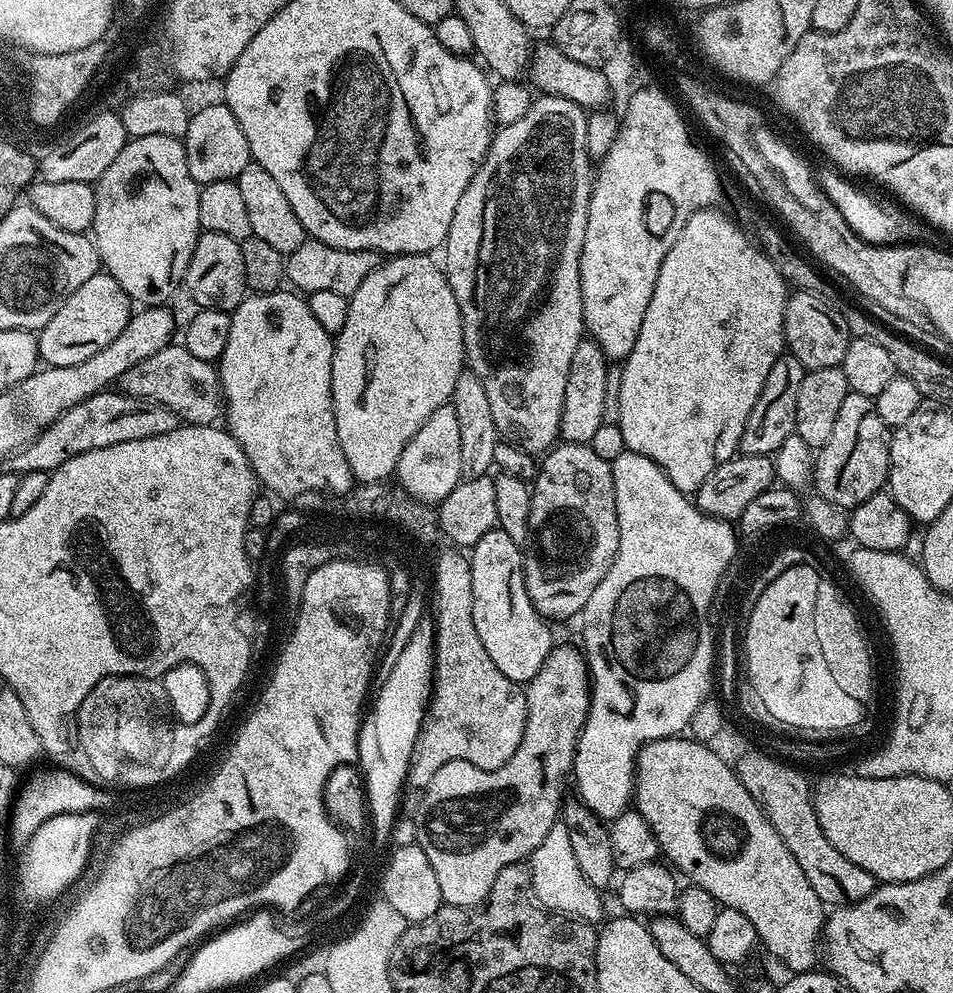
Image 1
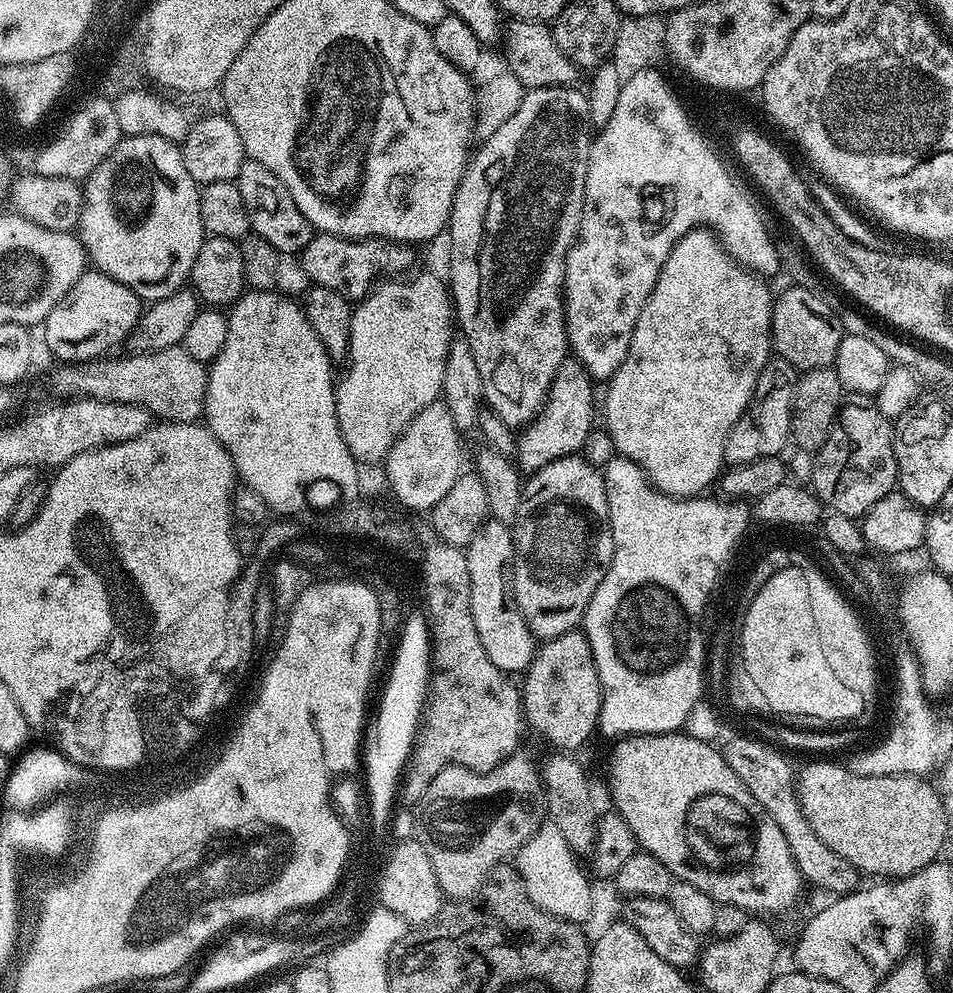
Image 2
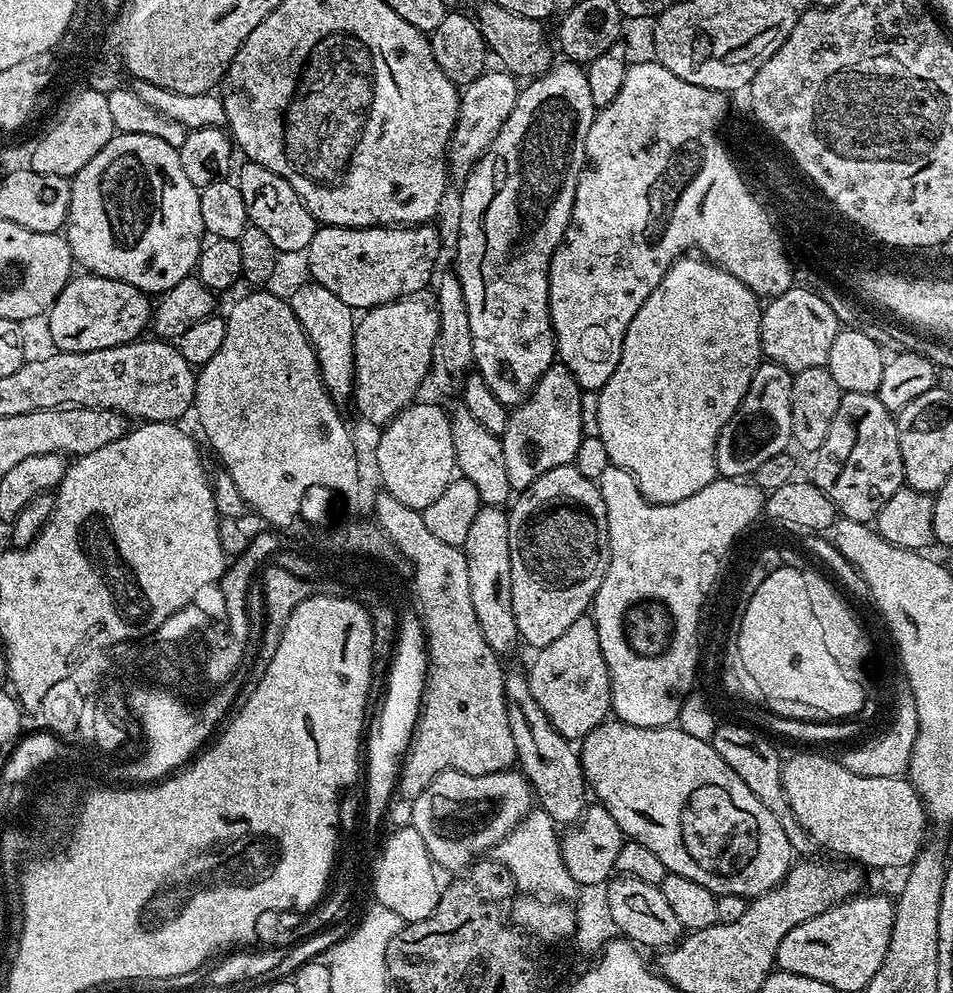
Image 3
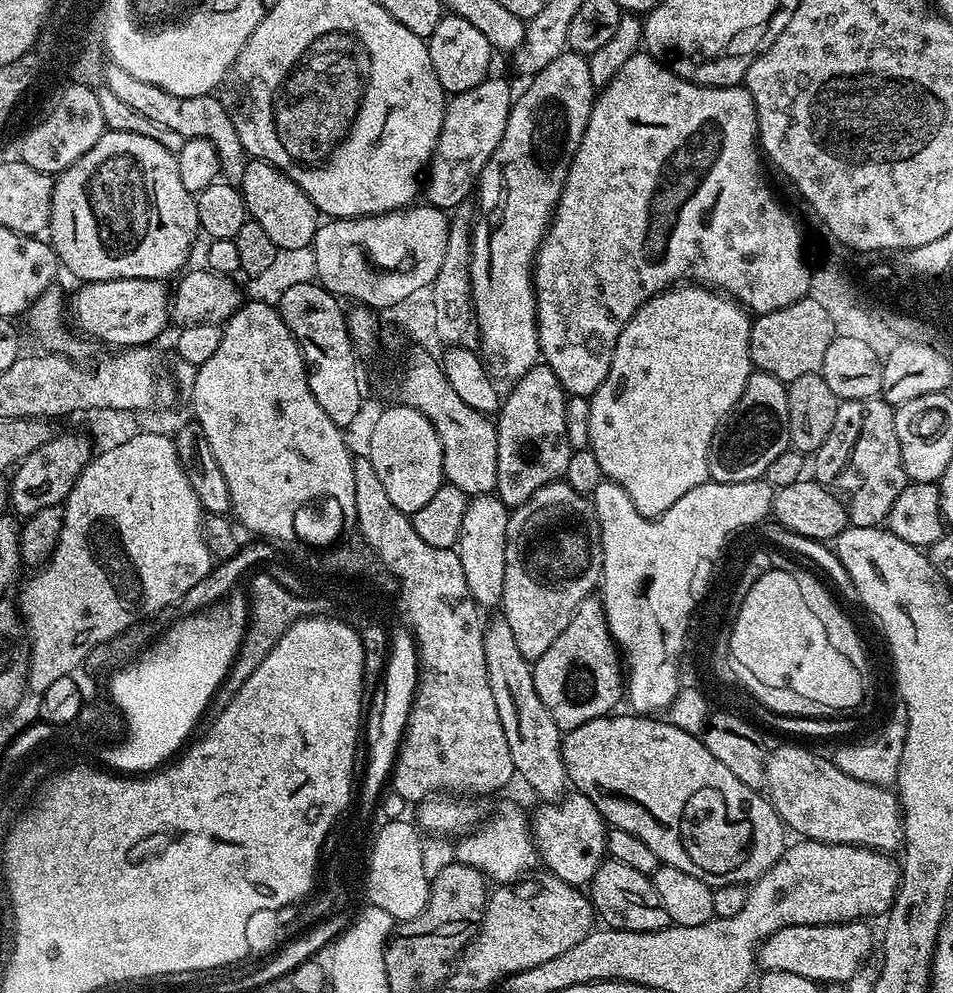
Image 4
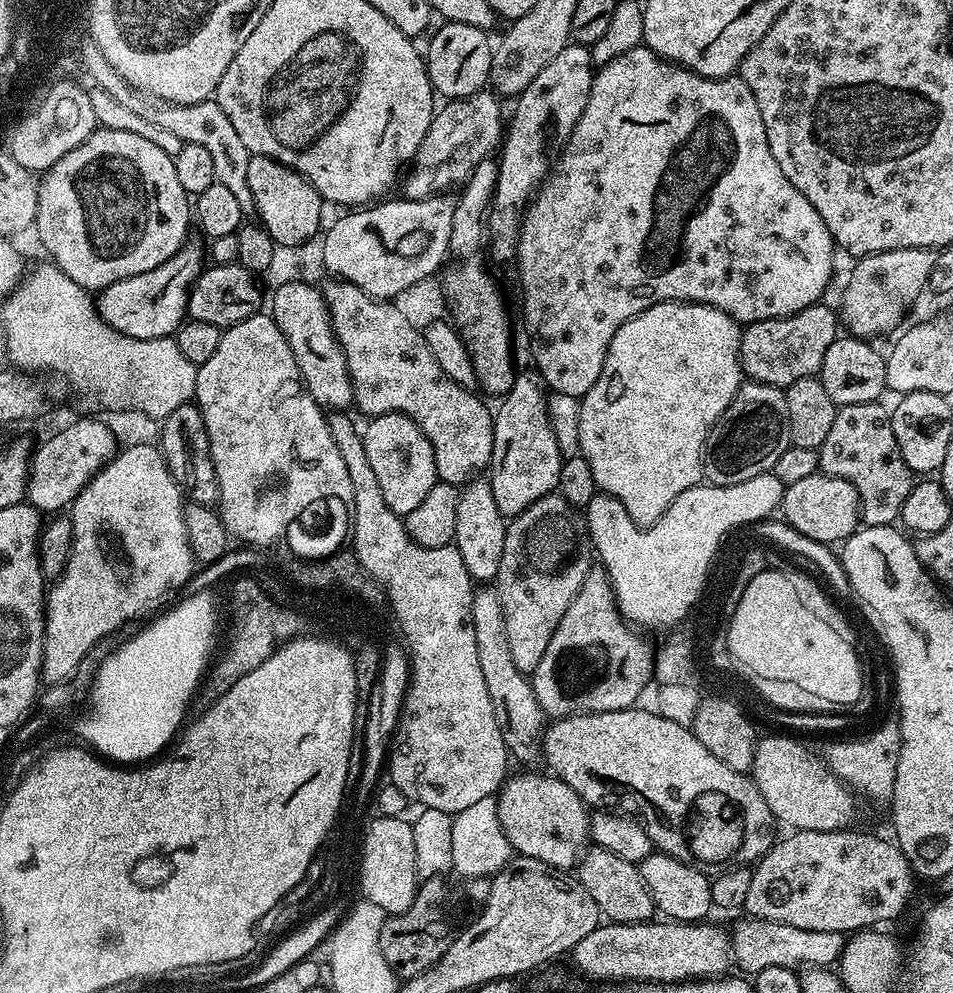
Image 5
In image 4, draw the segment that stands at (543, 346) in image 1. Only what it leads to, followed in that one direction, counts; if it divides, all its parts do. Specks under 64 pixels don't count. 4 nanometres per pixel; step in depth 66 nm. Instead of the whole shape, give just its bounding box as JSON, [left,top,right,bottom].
[469,50,598,382]

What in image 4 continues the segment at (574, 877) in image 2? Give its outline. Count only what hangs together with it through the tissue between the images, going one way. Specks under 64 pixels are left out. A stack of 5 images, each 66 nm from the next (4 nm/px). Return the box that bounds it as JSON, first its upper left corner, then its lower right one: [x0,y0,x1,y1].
[455,804,538,885]

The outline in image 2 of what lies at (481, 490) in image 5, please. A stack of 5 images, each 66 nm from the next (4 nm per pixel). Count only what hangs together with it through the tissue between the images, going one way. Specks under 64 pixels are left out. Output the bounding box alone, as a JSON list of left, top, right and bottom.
[466,518,538,674]

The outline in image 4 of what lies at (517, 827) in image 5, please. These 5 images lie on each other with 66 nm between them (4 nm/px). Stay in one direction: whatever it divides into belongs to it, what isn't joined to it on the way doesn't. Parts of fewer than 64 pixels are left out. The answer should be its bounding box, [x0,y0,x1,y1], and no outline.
[530,791,609,885]

